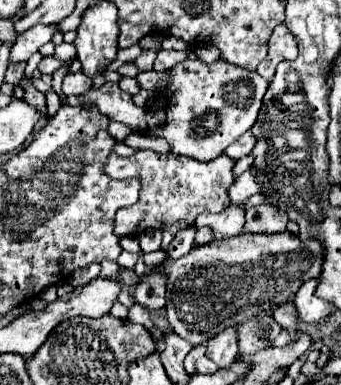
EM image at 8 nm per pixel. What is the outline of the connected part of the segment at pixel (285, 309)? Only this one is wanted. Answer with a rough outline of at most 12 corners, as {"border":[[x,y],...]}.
{"border":[[293,301],[273,311],[281,329],[297,339],[297,309]]}

